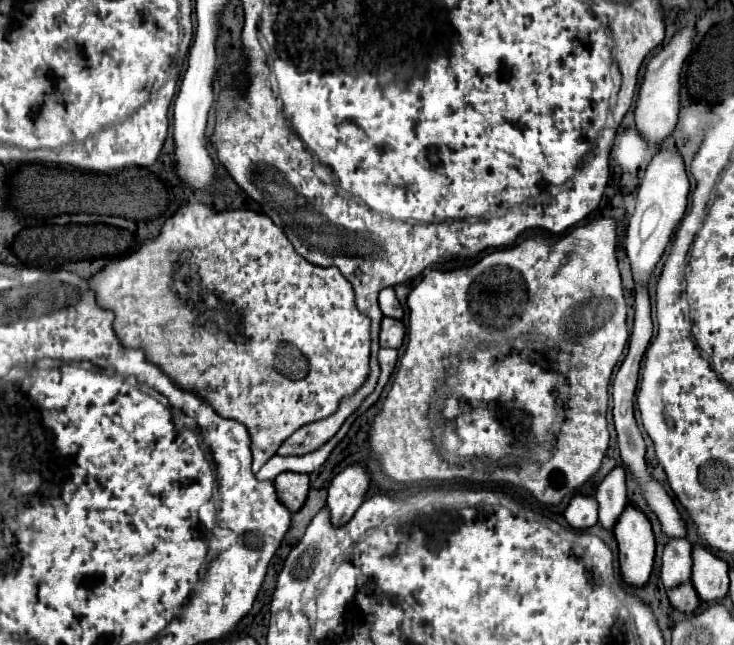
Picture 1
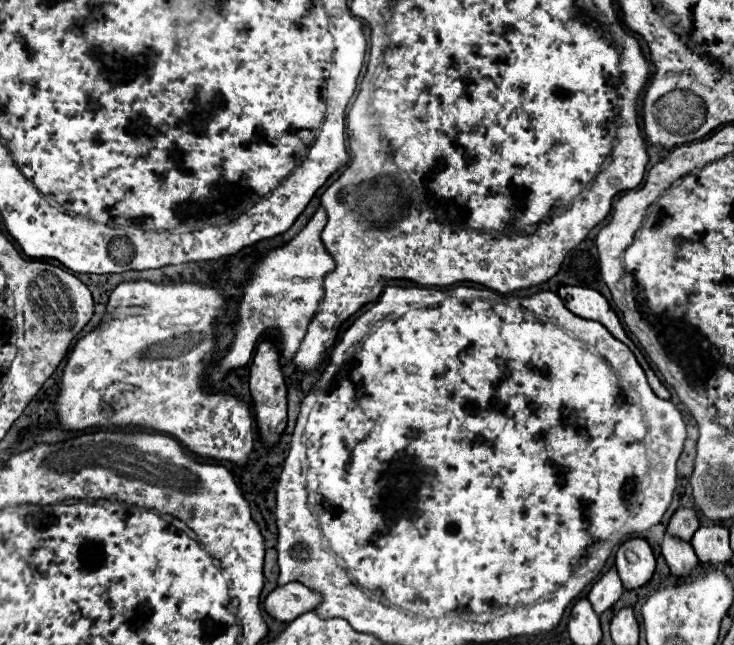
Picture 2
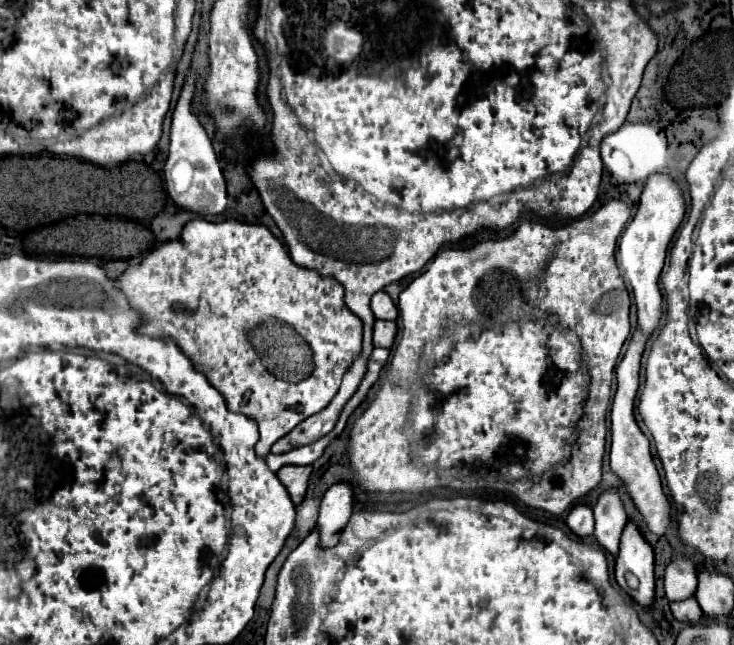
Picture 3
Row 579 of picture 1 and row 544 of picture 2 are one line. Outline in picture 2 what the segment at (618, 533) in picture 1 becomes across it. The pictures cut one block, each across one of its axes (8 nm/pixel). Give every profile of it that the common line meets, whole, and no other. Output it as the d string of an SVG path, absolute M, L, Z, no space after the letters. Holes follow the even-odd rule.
M636 538L620 546L616 554L616 570L626 590L636 590L648 584L654 574L654 568L656 560L646 540Z

